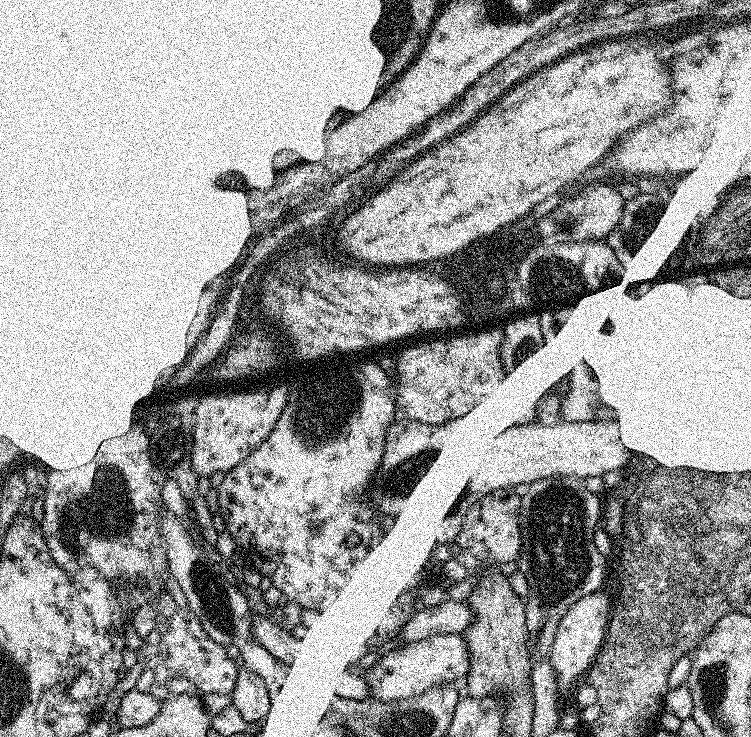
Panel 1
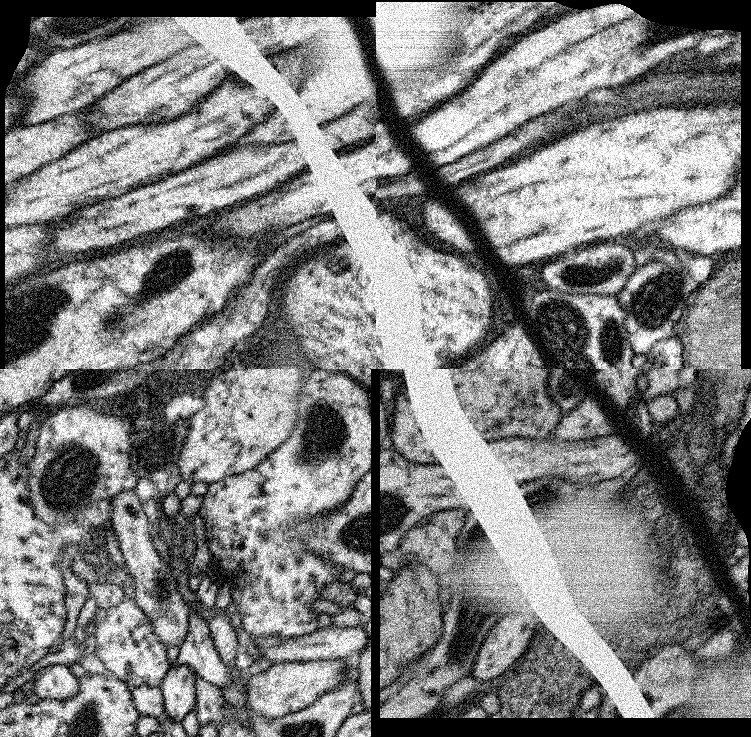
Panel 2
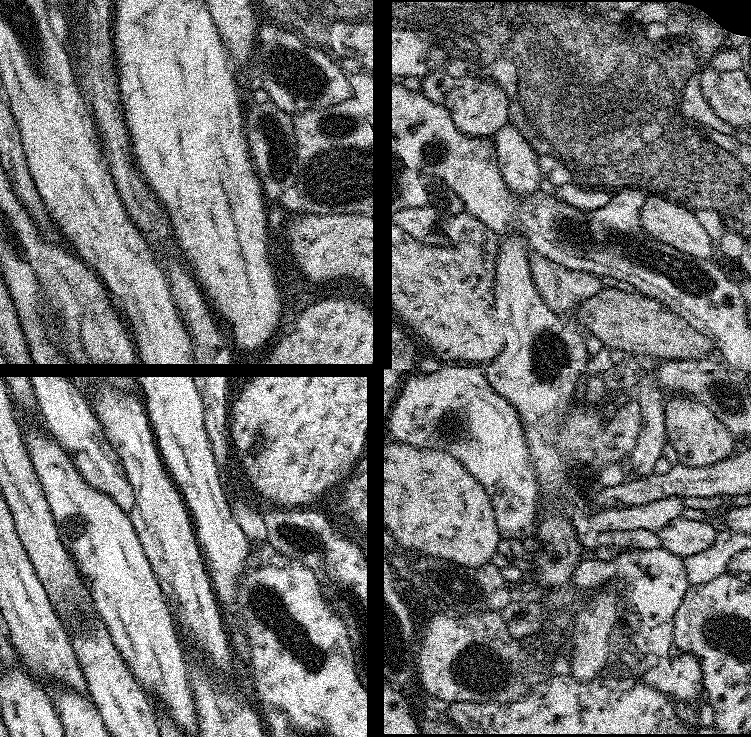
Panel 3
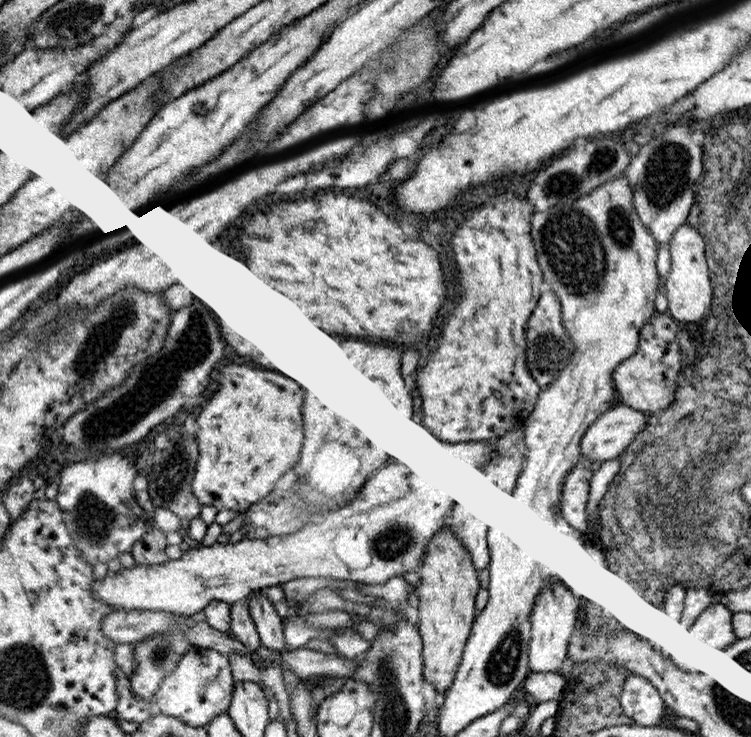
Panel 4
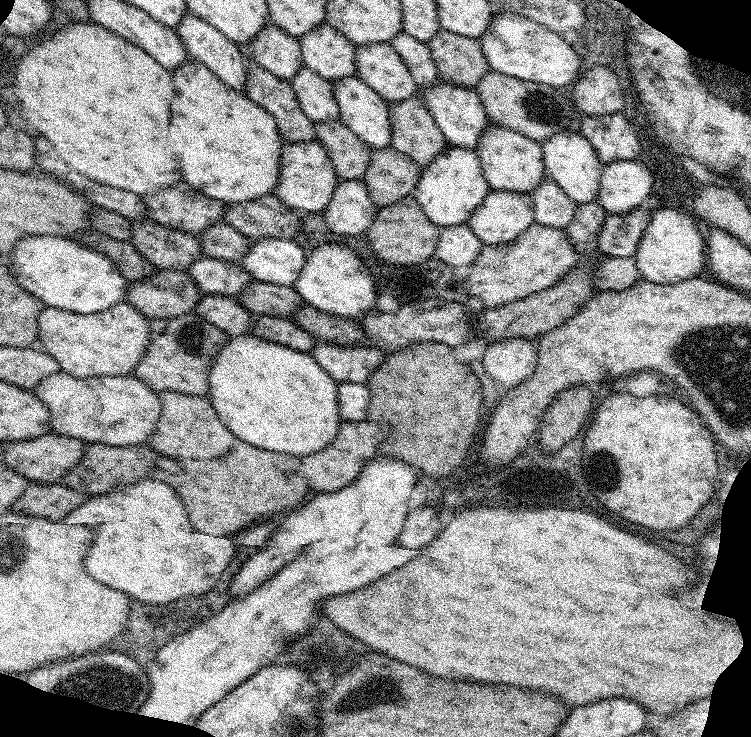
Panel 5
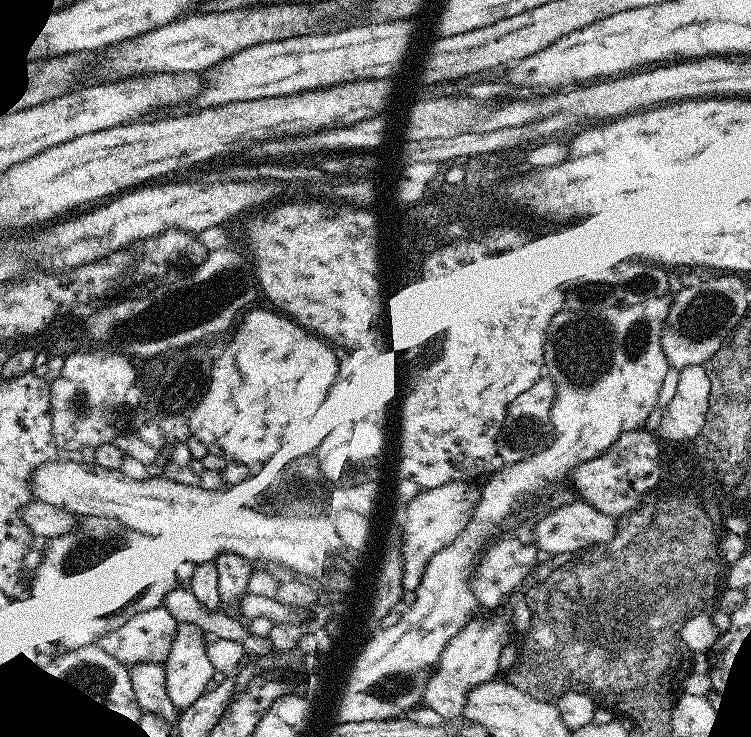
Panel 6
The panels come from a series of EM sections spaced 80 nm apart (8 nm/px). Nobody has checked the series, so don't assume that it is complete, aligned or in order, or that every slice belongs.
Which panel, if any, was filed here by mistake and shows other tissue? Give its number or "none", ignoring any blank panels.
5

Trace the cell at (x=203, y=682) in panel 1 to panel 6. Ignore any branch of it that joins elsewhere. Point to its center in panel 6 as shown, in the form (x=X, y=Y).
(x=147, y=637)

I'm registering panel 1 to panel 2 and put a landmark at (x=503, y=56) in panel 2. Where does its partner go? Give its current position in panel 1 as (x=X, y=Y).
(x=442, y=20)

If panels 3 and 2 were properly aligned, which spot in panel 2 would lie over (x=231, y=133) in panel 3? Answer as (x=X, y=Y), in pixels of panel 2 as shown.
(x=605, y=224)

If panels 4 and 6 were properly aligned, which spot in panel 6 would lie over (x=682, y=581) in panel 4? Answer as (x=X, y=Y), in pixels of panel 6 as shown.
(x=593, y=696)

